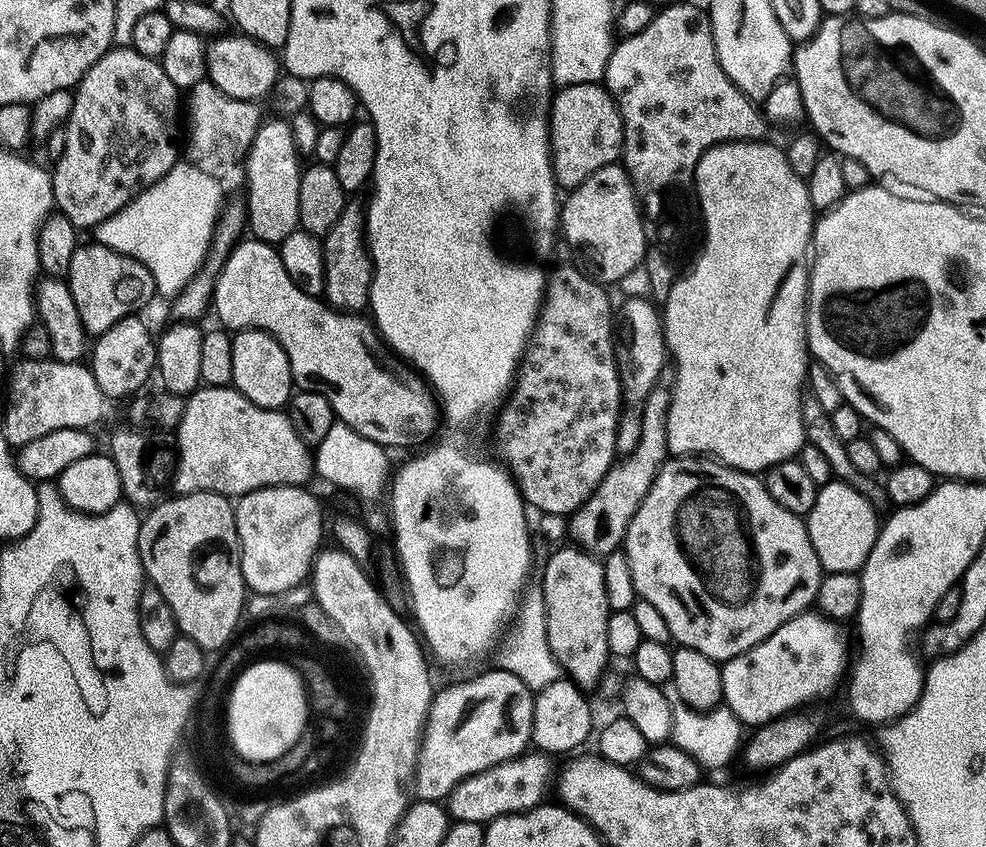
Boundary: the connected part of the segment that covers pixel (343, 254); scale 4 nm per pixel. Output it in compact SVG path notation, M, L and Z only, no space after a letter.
M352 202L345 203L342 214L334 226L322 237L324 252L323 299L341 312L359 313L369 307L368 295L372 289L372 257L368 254L368 241L364 235L366 212Z

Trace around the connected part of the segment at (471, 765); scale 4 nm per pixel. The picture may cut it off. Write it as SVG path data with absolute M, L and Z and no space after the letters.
M493 667L493 672L460 680L449 688L435 693L428 711L428 721L424 724L424 734L420 737L420 757L416 759L414 792L422 800L443 801L470 774L490 770L502 762L524 755L532 739L532 719L534 718L533 689L504 668Z

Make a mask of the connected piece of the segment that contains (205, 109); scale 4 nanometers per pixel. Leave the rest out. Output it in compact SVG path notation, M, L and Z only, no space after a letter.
M203 79L202 81L196 83L189 91L188 96L190 96L190 100L186 102L186 120L190 122L190 128L186 130L186 136L188 132L188 148L186 150L187 154L186 158L187 161L194 164L200 170L210 174L211 176L215 176L217 179L225 179L224 176L230 175L236 168L236 165L240 163L240 165L245 161L247 157L247 152L252 147L253 138L255 138L258 134L258 130L260 129L261 125L264 123L264 117L262 117L262 107L257 101L250 101L250 100L242 100L242 99L234 99L230 95L225 94L224 91L218 90L216 86L212 83L212 81L208 79Z

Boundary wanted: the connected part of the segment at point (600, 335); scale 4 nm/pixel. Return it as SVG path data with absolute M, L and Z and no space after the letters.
M575 263L573 264L564 264L557 272L555 269L551 273L548 291L544 297L536 327L532 329L532 339L520 361L519 368L516 369L515 381L503 401L502 407L499 409L500 421L496 424L497 430L500 431L500 437L496 440L497 446L500 447L501 457L499 456L499 459L511 472L512 479L515 480L516 487L519 488L521 496L524 497L525 504L538 506L543 515L548 518L550 516L571 517L573 512L577 512L588 501L590 494L594 494L594 490L598 490L602 478L606 478L606 474L611 470L614 461L617 459L615 436L618 434L621 415L626 408L617 364L618 345L614 339L614 304L612 308L612 300L608 297L609 289L593 280L587 271L581 270Z

